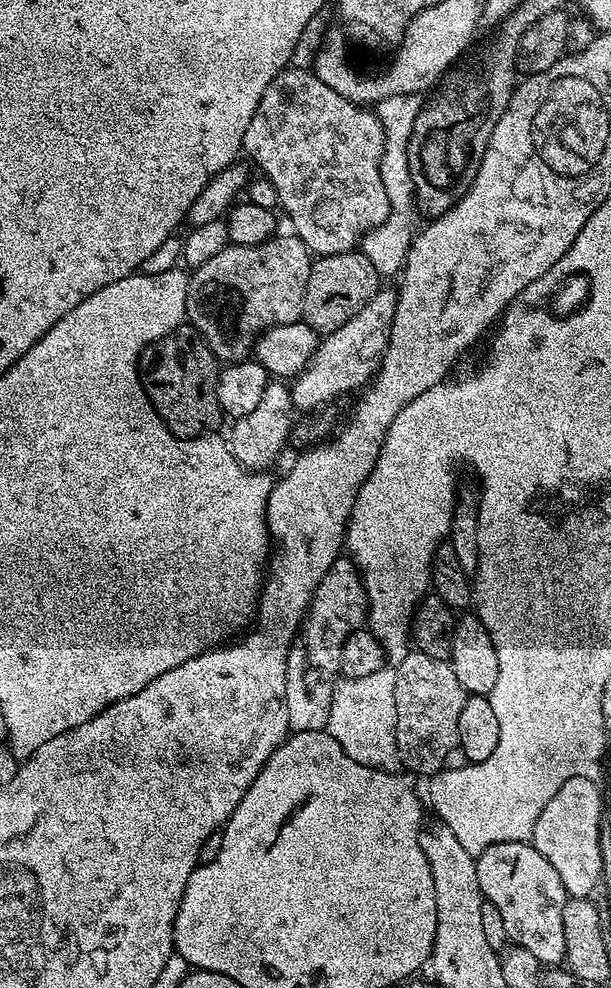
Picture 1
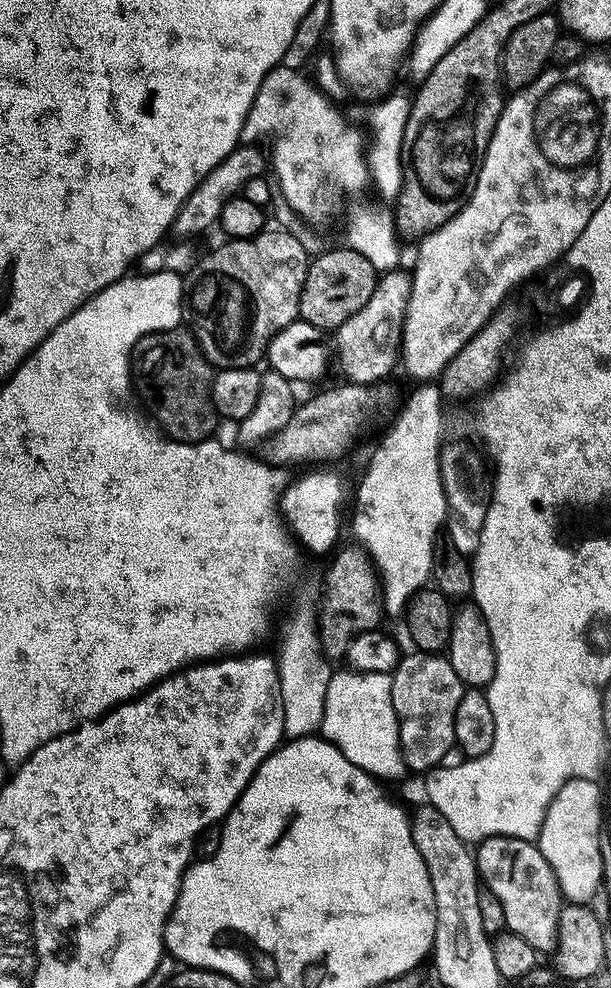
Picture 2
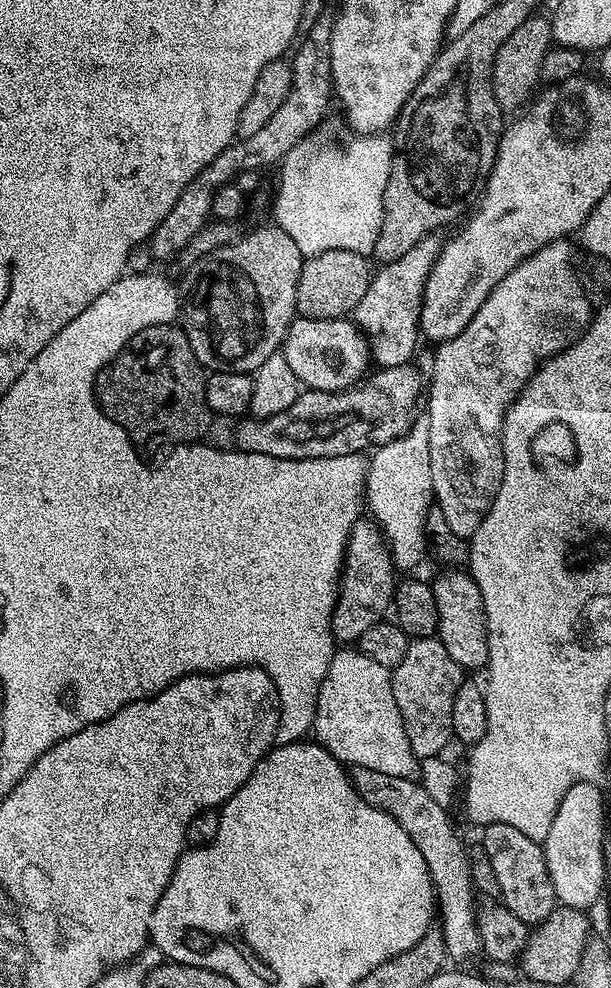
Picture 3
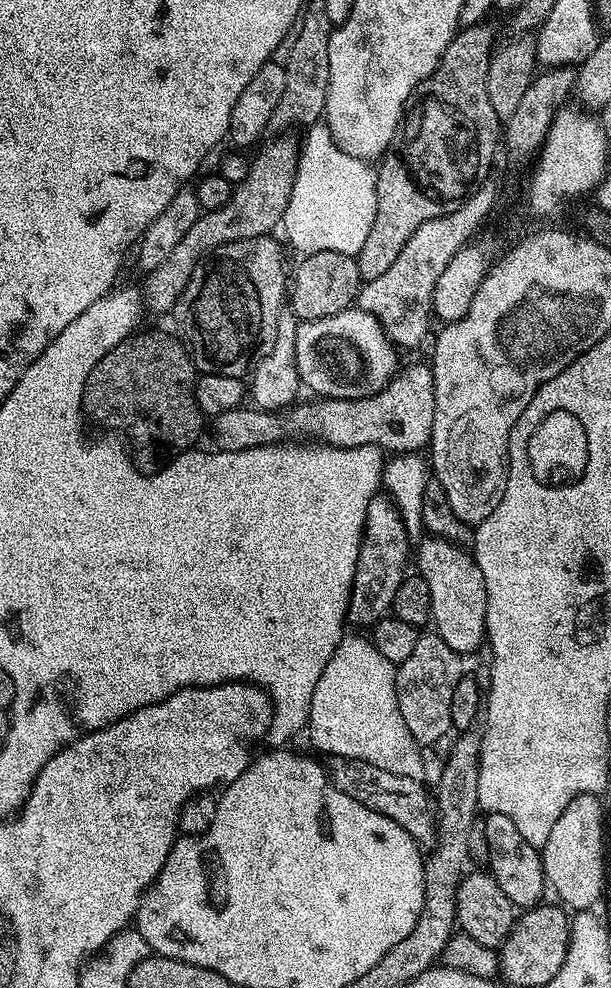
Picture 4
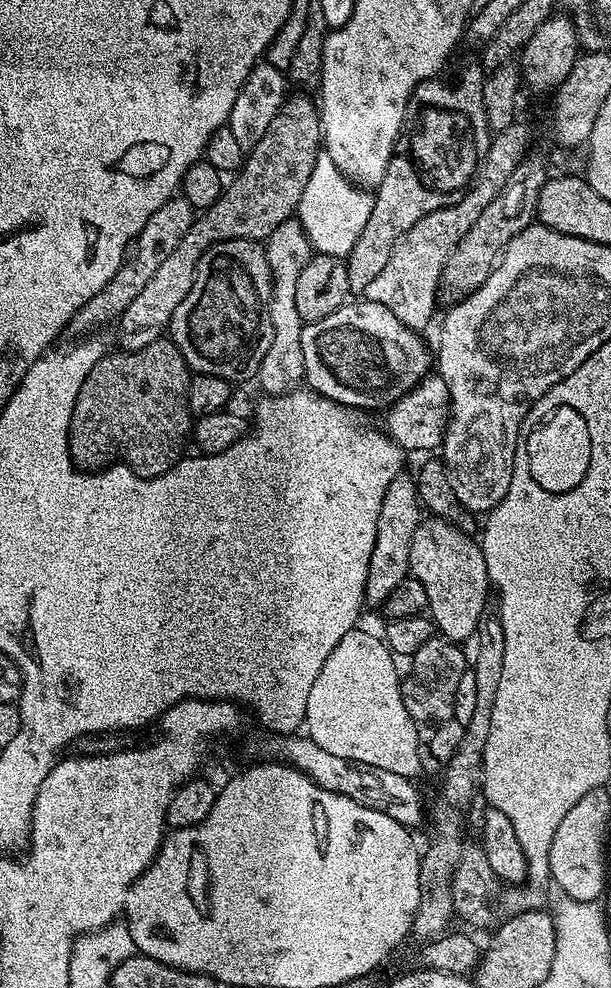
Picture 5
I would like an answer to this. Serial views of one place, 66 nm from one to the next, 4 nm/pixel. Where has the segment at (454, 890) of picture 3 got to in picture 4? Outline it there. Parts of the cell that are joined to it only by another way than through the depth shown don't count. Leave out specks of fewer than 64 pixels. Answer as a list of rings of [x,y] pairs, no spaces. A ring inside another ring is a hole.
[[[333,756],[327,761],[326,767],[328,775],[332,778],[332,784],[338,786],[342,794],[350,794],[354,802],[362,802],[362,806],[390,818],[390,822],[398,822],[398,826],[402,826],[406,834],[413,836],[417,844],[435,845],[438,835],[436,802],[433,793],[423,783],[401,775],[390,774],[381,767],[354,758]]]

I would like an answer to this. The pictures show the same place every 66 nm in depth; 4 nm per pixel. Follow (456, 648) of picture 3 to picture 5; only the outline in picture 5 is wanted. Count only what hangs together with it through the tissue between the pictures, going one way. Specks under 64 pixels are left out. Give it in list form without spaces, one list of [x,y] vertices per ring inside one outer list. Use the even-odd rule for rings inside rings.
[[[429,515],[421,519],[418,530],[414,530],[408,570],[411,579],[422,582],[422,590],[426,590],[426,612],[435,625],[435,631],[445,640],[471,641],[485,616],[488,596],[490,600],[486,558],[479,543],[451,522]]]

